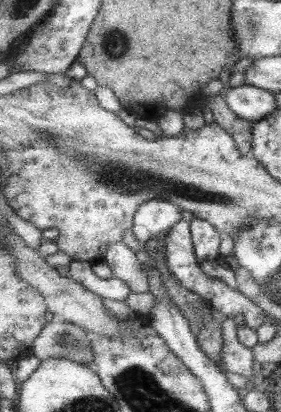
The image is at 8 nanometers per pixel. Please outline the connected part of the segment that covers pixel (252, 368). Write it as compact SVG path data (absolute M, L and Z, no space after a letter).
M226 315L220 325L223 344L220 354L224 370L257 383L261 377L256 367L253 350L238 342L238 326L235 316Z

